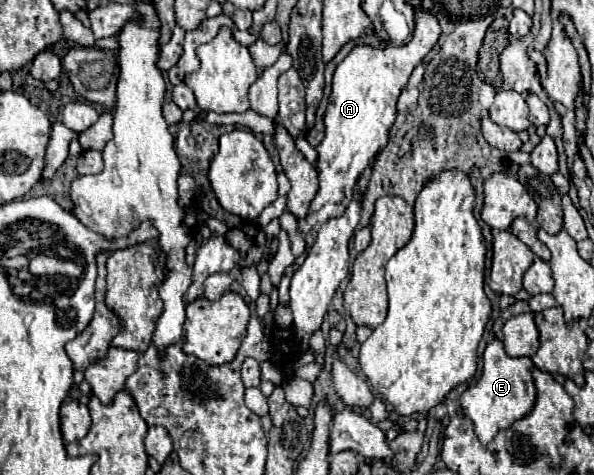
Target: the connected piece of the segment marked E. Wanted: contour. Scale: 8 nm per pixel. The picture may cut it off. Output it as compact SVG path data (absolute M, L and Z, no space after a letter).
M493 340L491 344L487 344L483 352L483 374L479 382L461 394L463 414L473 420L475 432L483 444L489 444L501 428L511 426L515 420L531 412L535 404L535 386L529 372L531 366L531 358L507 356L501 340Z

